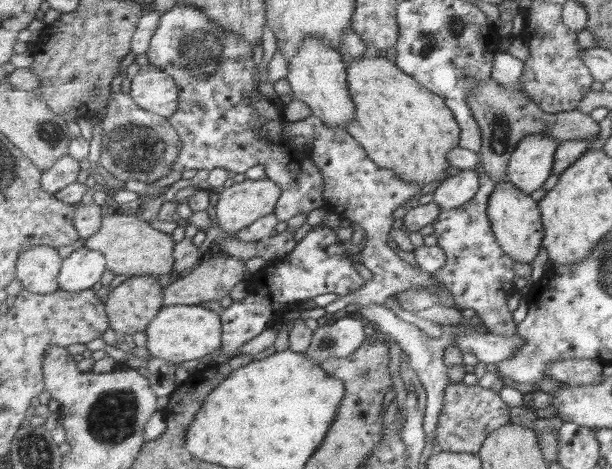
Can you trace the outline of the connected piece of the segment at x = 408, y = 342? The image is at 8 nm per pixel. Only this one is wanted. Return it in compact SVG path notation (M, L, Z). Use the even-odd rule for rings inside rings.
M383 303L359 305L359 308L363 317L367 318L372 325L377 326L384 333L388 333L398 343L404 354L409 355L411 366L417 372L417 376L419 376L419 380L423 383L428 394L424 431L426 432L426 437L432 440L433 452L440 452L440 447L436 443L437 429L439 429L439 411L441 411L443 405L443 393L446 392L446 387L450 384L442 358L445 348L454 345L454 337L449 332L443 331L438 338L428 337L419 327L399 319Z

